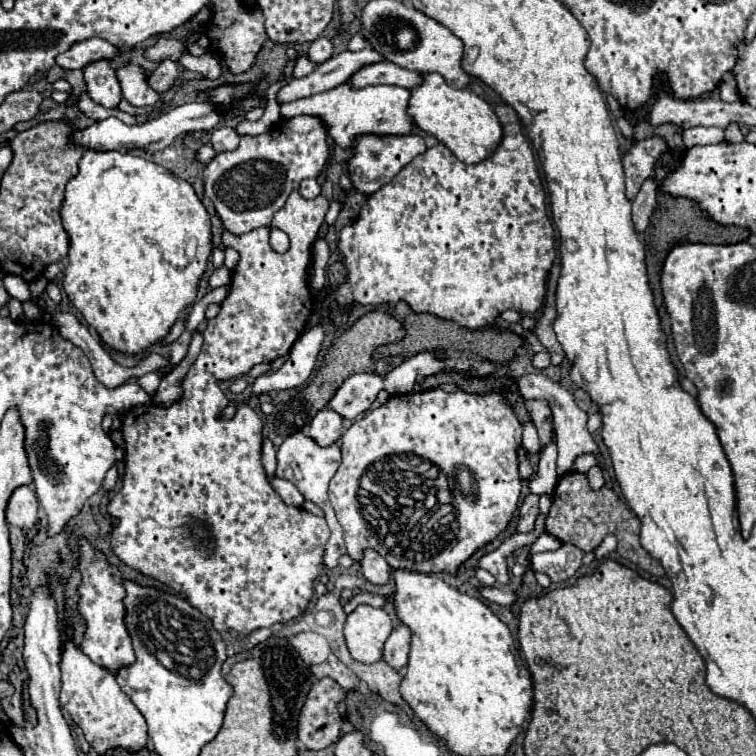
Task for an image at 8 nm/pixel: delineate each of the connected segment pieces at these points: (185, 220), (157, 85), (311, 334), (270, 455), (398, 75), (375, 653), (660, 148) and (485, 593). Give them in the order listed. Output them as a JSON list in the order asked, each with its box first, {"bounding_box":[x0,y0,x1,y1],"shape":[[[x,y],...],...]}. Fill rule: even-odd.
[{"bounding_box":[60,148,212,356],"shape":[[[88,148],[78,166],[80,172],[68,182],[66,198],[60,210],[64,228],[70,236],[64,290],[86,322],[100,334],[104,344],[126,356],[136,356],[152,344],[164,340],[172,324],[180,318],[180,312],[196,300],[198,282],[212,252],[210,214],[188,182],[176,178],[170,170],[150,160],[118,150],[98,152]],[[192,240],[196,242],[196,250],[194,256],[188,256],[186,248]],[[136,298],[138,308],[128,308],[126,320],[126,312],[116,308],[116,300],[128,300],[128,304],[134,304]]]},{"bounding_box":[148,58,180,92],"shape":[[[166,58],[148,76],[148,86],[152,90],[156,90],[156,92],[166,92],[172,86],[172,82],[178,78],[178,74],[180,74],[180,66],[176,62],[172,62],[172,60]]]},{"bounding_box":[250,326,326,396],"shape":[[[314,326],[314,328],[306,330],[296,340],[294,348],[290,350],[290,358],[286,360],[286,364],[280,370],[262,374],[254,380],[250,396],[260,396],[260,394],[272,392],[272,390],[288,390],[288,388],[302,386],[314,370],[316,356],[320,352],[324,336],[326,336],[326,332],[322,326]]]},{"bounding_box":[262,438,276,480],"shape":[[[268,438],[262,442],[262,464],[264,464],[266,476],[272,480],[274,470],[276,470],[276,450],[274,450],[274,446],[272,446],[272,442]]]},{"bounding_box":[350,62,424,88],"shape":[[[376,62],[370,66],[364,66],[358,70],[352,78],[350,84],[354,88],[364,88],[368,84],[394,84],[402,88],[414,88],[424,80],[424,74],[414,72],[414,70],[404,70],[392,62]]]},{"bounding_box":[344,604,392,664],"shape":[[[360,604],[344,624],[346,646],[354,660],[372,664],[382,658],[384,642],[392,632],[392,620],[382,608]]]},{"bounding_box":[624,136,668,200],"shape":[[[654,136],[648,140],[636,142],[632,146],[632,150],[624,156],[626,192],[628,192],[630,200],[638,194],[642,182],[654,174],[654,164],[662,156],[662,152],[666,152],[666,148],[668,148],[666,142],[658,136]]]},{"bounding_box":[478,586,514,606],"shape":[[[482,586],[478,592],[480,592],[482,598],[496,602],[500,606],[510,606],[514,602],[514,592],[504,592],[504,590],[494,588],[494,586]]]}]

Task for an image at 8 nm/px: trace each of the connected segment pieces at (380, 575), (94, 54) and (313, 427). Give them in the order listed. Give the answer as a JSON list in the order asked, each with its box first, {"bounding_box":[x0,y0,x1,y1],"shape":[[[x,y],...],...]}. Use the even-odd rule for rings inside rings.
[{"bounding_box":[360,550,392,586],"shape":[[[366,550],[360,566],[362,566],[362,574],[364,574],[364,578],[366,578],[368,582],[378,584],[378,586],[388,584],[390,574],[392,574],[392,568],[388,566],[388,562],[386,562],[378,552]]]},{"bounding_box":[56,38,120,70],"shape":[[[88,38],[84,42],[74,44],[68,52],[60,54],[56,58],[56,64],[72,70],[72,68],[86,68],[88,64],[98,60],[112,60],[116,56],[120,56],[120,50],[110,42],[102,38]]]},{"bounding_box":[310,410,342,446],"shape":[[[320,410],[310,422],[310,436],[320,446],[330,446],[342,436],[342,418],[334,410]]]}]

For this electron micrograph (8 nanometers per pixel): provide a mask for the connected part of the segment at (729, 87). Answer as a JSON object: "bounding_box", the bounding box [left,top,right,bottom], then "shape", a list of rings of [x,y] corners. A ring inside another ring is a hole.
{"bounding_box":[720,72,738,102],"shape":[[[726,72],[722,76],[722,82],[720,82],[720,98],[724,102],[734,102],[738,100],[738,90],[736,90],[736,82],[734,82],[734,76],[732,72]]]}

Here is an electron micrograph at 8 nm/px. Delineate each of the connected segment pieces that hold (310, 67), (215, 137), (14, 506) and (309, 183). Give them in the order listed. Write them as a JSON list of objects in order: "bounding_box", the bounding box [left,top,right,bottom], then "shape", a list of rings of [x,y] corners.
[{"bounding_box":[294,56,316,78],"shape":[[[300,56],[296,62],[296,68],[294,68],[294,78],[304,78],[310,72],[314,72],[314,68],[316,68],[316,64],[310,62],[308,56]]]},{"bounding_box":[212,128,240,152],"shape":[[[218,128],[212,134],[212,146],[216,152],[226,152],[226,150],[236,150],[240,142],[240,136],[236,134],[234,128]]]},{"bounding_box":[6,486,38,528],"shape":[[[20,486],[12,492],[6,506],[6,522],[20,528],[32,528],[36,524],[38,498],[28,486]]]},{"bounding_box":[298,178,320,198],"shape":[[[306,178],[306,180],[302,180],[298,192],[300,192],[304,198],[316,198],[316,196],[320,194],[320,186],[318,186],[318,182],[316,182],[314,178]]]}]

